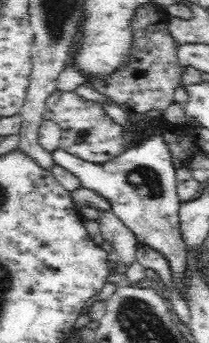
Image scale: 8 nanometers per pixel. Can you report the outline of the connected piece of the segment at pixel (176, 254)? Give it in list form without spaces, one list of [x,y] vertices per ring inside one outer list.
[[[150,136],[138,141],[103,162],[84,160],[62,148],[54,148],[50,157],[55,165],[60,165],[72,173],[80,181],[80,187],[89,189],[104,199],[109,211],[135,233],[141,245],[157,251],[165,259],[169,269],[169,283],[179,293],[179,297],[186,300],[188,251],[178,229],[177,209],[181,202],[175,195],[174,168],[168,148],[161,137]]]

